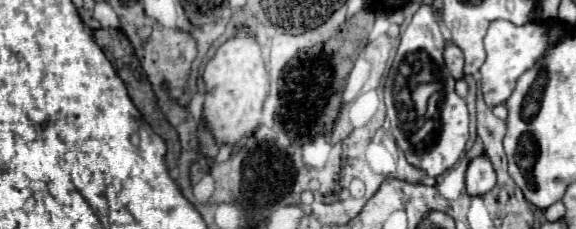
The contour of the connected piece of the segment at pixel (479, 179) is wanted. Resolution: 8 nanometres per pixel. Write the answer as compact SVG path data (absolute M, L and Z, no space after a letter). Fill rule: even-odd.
M486 155L470 161L466 171L466 189L470 195L484 195L496 185L496 171Z

